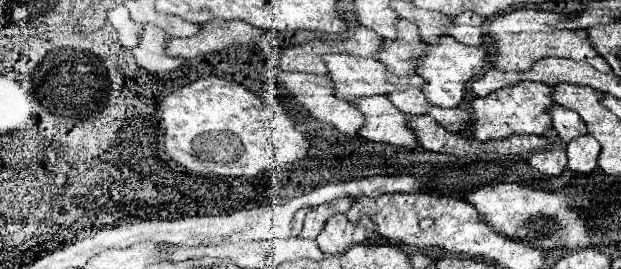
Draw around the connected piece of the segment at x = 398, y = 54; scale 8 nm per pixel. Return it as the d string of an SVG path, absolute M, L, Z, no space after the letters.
M398 19L396 29L398 29L396 41L382 39L382 45L374 57L396 75L414 73L416 69L414 57L418 57L424 51L418 27L408 19Z

